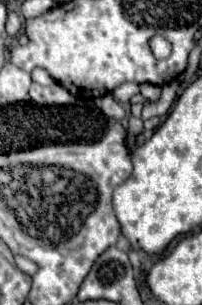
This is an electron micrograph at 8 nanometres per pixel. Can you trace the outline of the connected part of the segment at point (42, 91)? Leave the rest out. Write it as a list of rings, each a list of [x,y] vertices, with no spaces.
[[[33,83],[29,89],[29,95],[39,105],[73,105],[77,101],[75,95],[71,95],[65,87],[61,87],[57,83],[53,83],[49,87]]]

